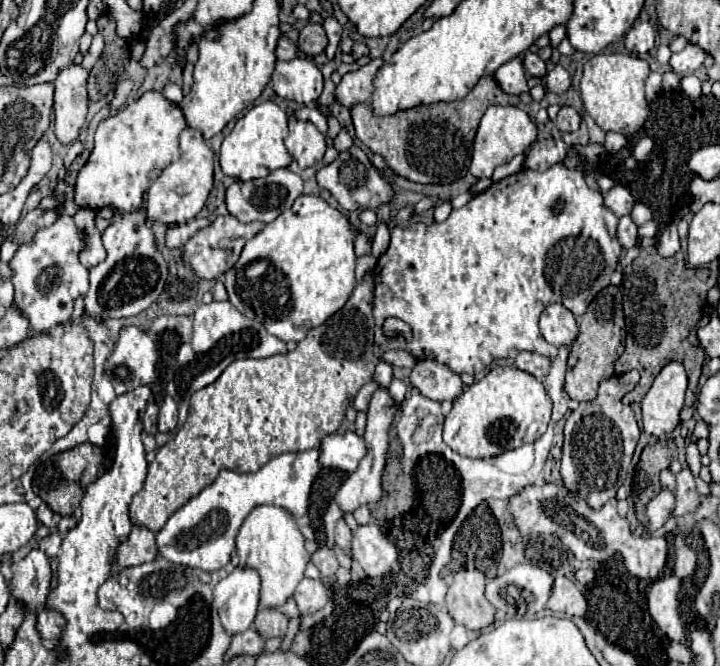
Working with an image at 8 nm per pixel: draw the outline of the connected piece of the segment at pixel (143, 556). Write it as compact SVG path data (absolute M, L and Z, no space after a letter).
M134 524L126 542L120 542L114 552L114 566L130 568L144 562L152 562L158 556L154 546L154 532L146 526Z

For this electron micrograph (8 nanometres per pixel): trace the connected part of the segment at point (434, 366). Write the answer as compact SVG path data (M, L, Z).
M418 360L410 374L410 382L418 388L422 396L436 402L452 402L464 386L458 374L436 360Z

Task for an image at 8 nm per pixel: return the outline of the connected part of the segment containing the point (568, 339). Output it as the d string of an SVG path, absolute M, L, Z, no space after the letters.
M550 304L540 316L540 332L554 346L572 344L578 336L574 314L562 304Z

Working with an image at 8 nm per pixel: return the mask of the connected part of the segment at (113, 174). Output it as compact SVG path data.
M160 90L144 92L118 114L100 122L94 134L94 150L78 172L74 186L76 204L92 210L106 206L114 206L120 212L140 210L150 182L154 182L170 162L178 160L178 136L184 128L186 118L182 110L166 100Z

